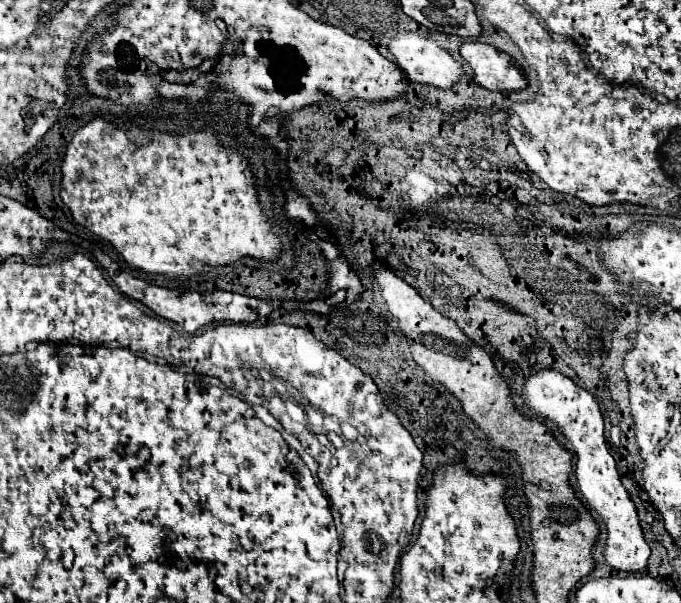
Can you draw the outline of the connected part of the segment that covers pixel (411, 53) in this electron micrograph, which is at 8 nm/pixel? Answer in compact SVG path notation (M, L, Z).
M398 32L388 48L394 54L398 68L404 72L404 76L410 82L420 82L420 84L428 84L428 86L434 86L440 90L450 90L464 76L464 68L460 62L456 62L436 42L426 40L426 38L418 36L416 32Z

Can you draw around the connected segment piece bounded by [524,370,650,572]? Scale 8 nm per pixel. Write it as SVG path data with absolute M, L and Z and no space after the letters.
M542 370L526 380L524 400L538 416L558 424L562 434L568 438L570 450L576 456L574 472L578 478L580 494L584 496L588 506L592 506L602 516L602 520L608 528L608 544L604 550L606 562L612 568L624 570L624 572L644 570L648 564L648 558L650 558L650 548L644 542L634 502L630 500L628 492L620 484L620 474L616 470L616 462L608 452L606 438L604 438L602 414L600 414L600 408L598 408L598 402L594 400L594 396L588 390L576 386L570 378L562 376L560 372Z

